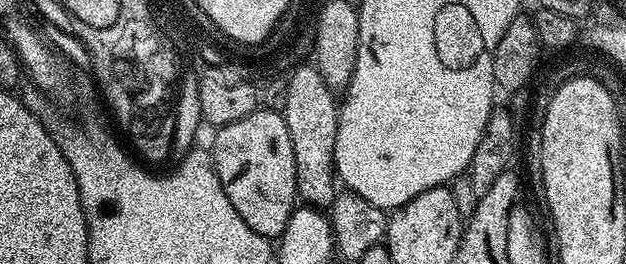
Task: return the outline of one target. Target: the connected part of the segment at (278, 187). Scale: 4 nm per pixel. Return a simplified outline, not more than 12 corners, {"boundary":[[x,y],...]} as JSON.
{"boundary":[[284,113],[222,126],[211,153],[247,228],[280,239],[299,202]]}

